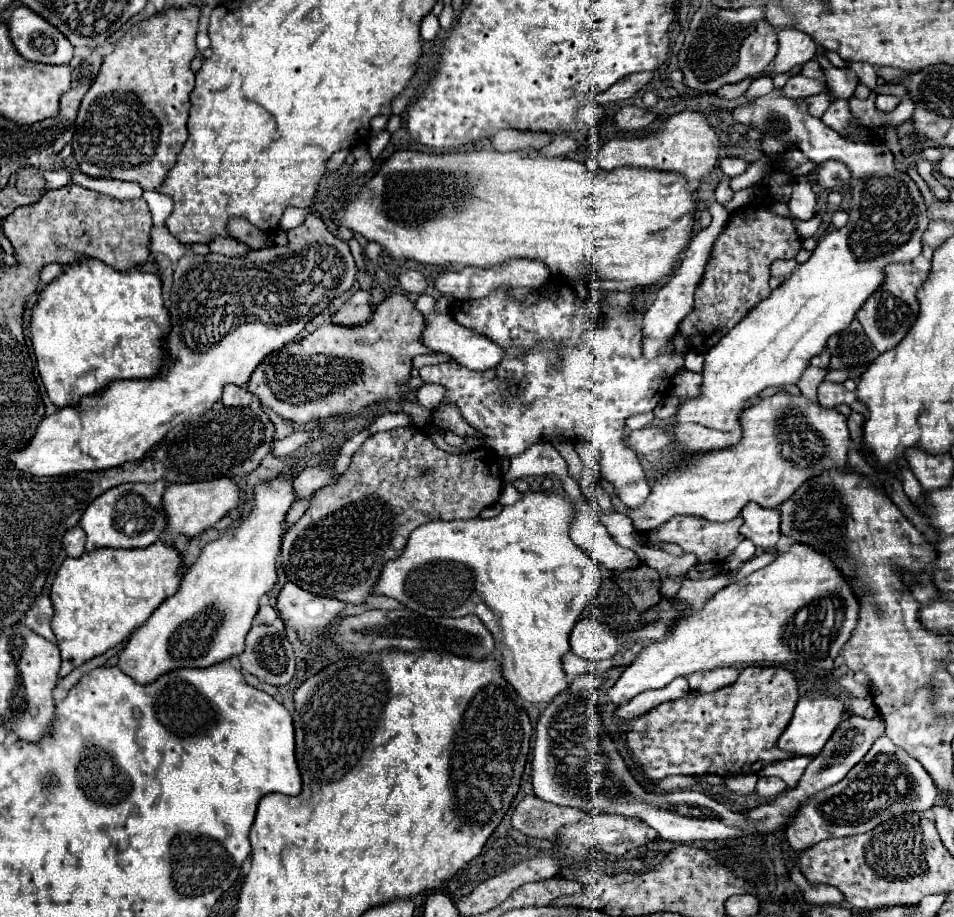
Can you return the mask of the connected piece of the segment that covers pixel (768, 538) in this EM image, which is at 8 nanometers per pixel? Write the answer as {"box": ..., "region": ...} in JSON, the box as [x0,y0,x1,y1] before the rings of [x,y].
{"box":[740,504,780,550],"region":[[[746,504],[742,510],[744,524],[740,526],[740,534],[756,548],[770,550],[776,546],[780,538],[780,512],[760,508],[760,504]]]}

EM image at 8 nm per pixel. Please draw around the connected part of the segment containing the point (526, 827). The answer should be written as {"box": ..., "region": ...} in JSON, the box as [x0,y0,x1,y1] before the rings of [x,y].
{"box":[512,796,588,840],"region":[[[526,796],[514,810],[512,826],[530,838],[538,840],[558,840],[560,828],[580,822],[588,812],[580,808],[548,804],[536,796]]]}

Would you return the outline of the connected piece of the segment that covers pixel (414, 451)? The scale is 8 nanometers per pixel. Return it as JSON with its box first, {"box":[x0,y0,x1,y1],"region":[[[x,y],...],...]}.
{"box":[284,426,500,606],"region":[[[418,426],[394,428],[388,432],[372,434],[352,456],[350,468],[338,478],[338,482],[316,490],[310,498],[310,506],[304,512],[304,516],[284,534],[284,572],[288,580],[292,580],[294,584],[312,594],[336,598],[356,606],[364,604],[364,600],[374,594],[372,588],[376,586],[376,580],[380,580],[380,568],[384,568],[388,560],[396,560],[396,556],[400,556],[414,528],[434,518],[476,518],[480,510],[498,502],[500,490],[500,458],[488,446],[476,448],[466,454],[444,452]]]}

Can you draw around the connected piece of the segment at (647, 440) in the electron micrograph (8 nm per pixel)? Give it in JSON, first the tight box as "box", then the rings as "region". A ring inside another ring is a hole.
{"box":[628,426,672,456],"region":[[[648,426],[642,430],[634,430],[628,436],[628,448],[636,452],[636,456],[654,456],[668,448],[672,444],[672,438],[664,432],[662,426]]]}

